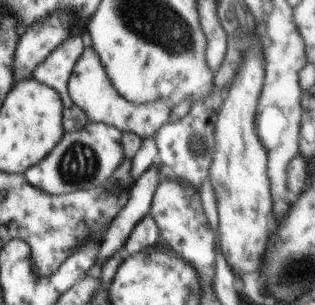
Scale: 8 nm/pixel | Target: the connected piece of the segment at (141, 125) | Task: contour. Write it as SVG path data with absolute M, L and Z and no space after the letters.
M84 48L68 79L68 94L71 101L86 115L89 124L102 123L121 131L137 134L141 139L153 137L162 125L170 120L171 106L162 100L135 105L121 97L109 81L105 68L91 48Z

